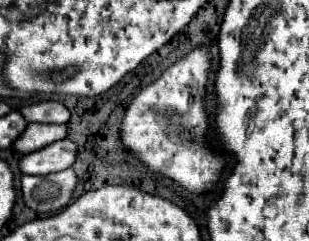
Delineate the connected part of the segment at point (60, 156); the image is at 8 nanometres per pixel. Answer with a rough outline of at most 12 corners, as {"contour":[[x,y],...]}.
{"contour":[[61,139],[23,155],[19,167],[29,175],[69,169],[79,147]]}

